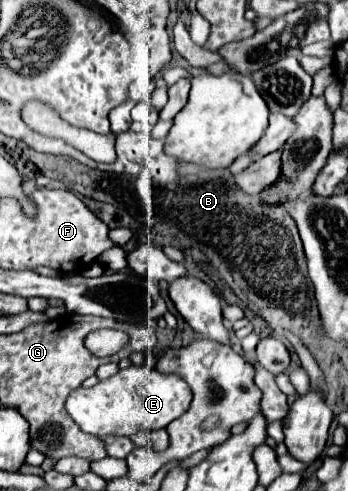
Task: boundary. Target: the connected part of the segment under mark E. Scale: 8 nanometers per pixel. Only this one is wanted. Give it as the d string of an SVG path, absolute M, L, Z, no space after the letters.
M147 364L129 366L93 388L77 388L67 400L67 412L79 428L93 436L131 436L139 430L159 430L179 418L191 404L191 388L181 376L165 376Z

